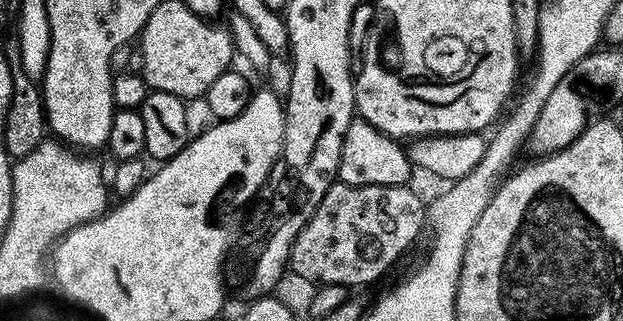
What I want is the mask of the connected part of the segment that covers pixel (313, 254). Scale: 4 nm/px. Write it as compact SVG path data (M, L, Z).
M334 183L326 190L326 198L318 202L314 214L298 234L292 252L288 256L291 271L296 271L312 286L344 284L356 290L359 284L372 284L380 280L392 268L392 263L415 242L420 231L426 228L426 204L422 196L411 186L350 186Z

